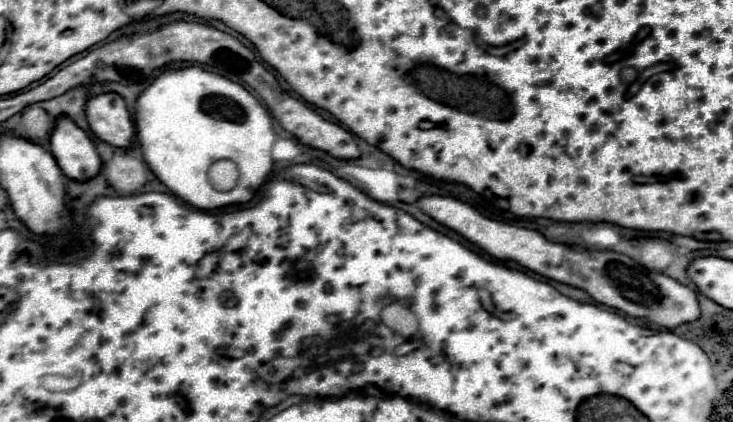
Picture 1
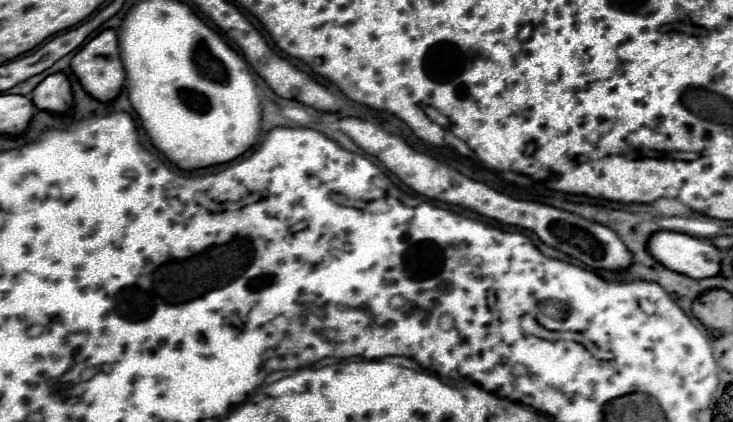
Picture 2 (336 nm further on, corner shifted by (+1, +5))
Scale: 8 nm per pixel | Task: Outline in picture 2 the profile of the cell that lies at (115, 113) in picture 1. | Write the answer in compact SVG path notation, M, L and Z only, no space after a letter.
M104 29L90 39L80 51L76 51L70 65L84 89L100 101L114 99L126 79L118 57L118 39L114 29Z

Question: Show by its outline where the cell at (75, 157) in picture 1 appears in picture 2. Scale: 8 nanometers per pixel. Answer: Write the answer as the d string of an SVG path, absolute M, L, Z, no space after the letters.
M52 73L44 81L40 81L32 91L32 103L38 109L52 111L52 113L64 113L72 107L72 89L70 81L64 73Z

